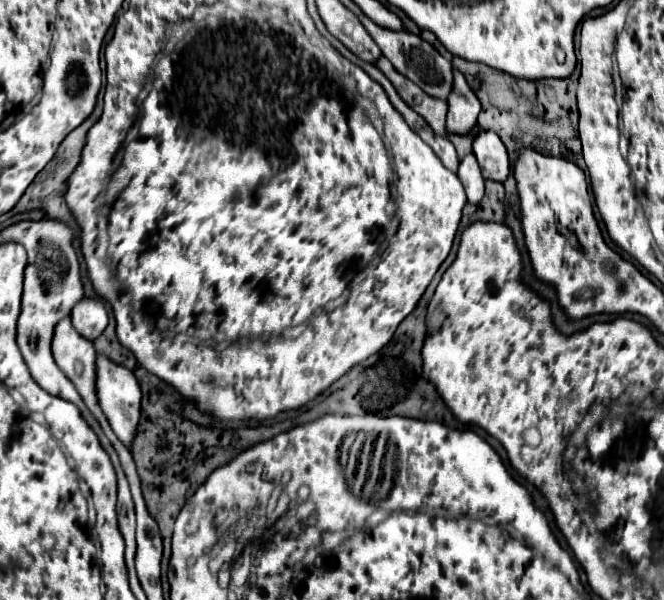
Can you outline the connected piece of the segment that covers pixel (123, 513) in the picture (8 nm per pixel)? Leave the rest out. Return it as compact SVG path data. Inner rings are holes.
M101 431L101 435L97 435L103 449L109 453L111 457L111 463L115 467L115 473L117 473L117 479L119 479L119 495L117 495L117 515L119 515L119 527L121 527L121 533L123 533L123 539L127 543L125 547L125 555L127 555L127 561L133 561L131 555L135 551L135 543L133 543L133 527L135 527L135 511L133 511L133 501L131 501L131 493L129 493L129 485L127 485L127 479L125 479L125 473L121 469L121 463L119 463L119 457L113 449L113 445L109 443L109 439L105 437L105 433Z

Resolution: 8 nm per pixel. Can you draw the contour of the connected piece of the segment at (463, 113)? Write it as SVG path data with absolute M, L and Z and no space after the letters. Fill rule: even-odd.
M453 71L453 95L449 95L449 113L447 113L447 131L457 135L467 135L475 125L481 113L481 101L467 85L463 73Z

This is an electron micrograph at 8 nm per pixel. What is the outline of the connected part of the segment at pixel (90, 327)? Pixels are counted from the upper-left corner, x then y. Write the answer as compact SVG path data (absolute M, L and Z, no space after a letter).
M81 299L77 307L73 307L71 323L81 337L95 341L107 327L107 311L97 299Z

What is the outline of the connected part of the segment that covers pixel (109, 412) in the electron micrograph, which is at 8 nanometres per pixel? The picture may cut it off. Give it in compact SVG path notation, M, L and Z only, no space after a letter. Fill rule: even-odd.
M99 355L97 357L97 397L99 397L99 405L103 413L109 419L113 433L131 449L131 443L133 443L133 437L137 433L137 425L141 419L141 389L135 375L129 369Z

